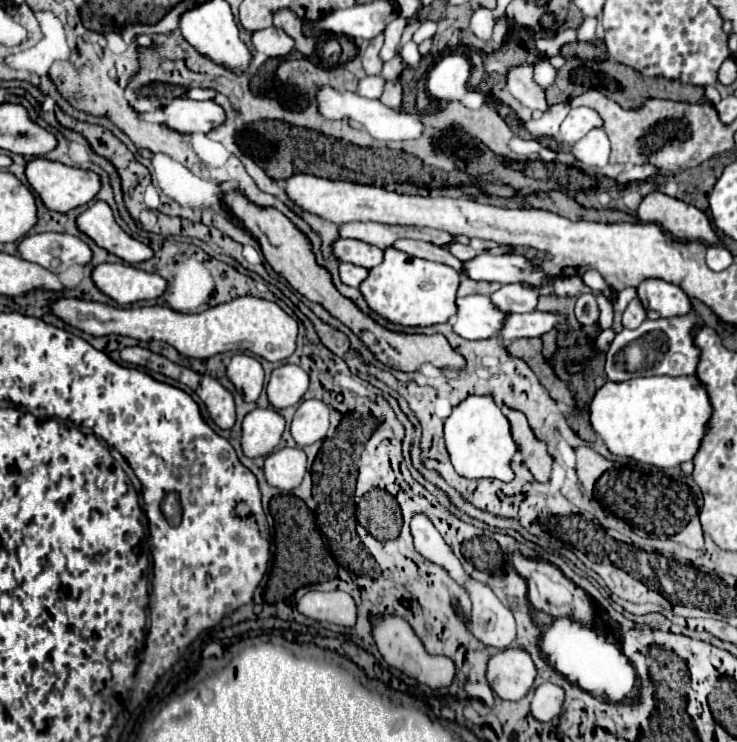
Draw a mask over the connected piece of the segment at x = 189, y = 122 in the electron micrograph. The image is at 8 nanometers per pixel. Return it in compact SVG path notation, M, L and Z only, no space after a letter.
M173 98L171 102L161 106L161 114L165 114L165 126L181 134L207 134L209 130L225 122L223 108L213 100L195 102L189 98Z

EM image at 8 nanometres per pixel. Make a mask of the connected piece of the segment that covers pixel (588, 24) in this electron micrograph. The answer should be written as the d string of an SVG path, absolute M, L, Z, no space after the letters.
M585 18L583 26L581 26L581 30L579 30L577 40L593 42L593 40L595 40L595 24L597 24L597 18Z

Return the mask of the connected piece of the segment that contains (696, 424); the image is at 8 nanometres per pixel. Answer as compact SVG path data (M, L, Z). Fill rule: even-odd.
M649 376L625 382L605 382L589 404L589 420L609 452L657 468L693 460L711 416L709 396L697 376Z

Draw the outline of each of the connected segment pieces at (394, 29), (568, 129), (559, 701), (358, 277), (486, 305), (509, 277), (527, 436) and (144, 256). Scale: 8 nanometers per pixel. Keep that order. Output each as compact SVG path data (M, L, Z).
M397 16L387 28L385 28L385 44L383 44L383 50L381 50L381 60L387 62L393 58L395 54L395 48L401 40L401 34L403 34L403 28L405 28L407 20L403 16Z
M579 106L579 108L571 108L567 118L563 120L561 124L561 140L567 144L567 146L573 146L577 140L581 140L591 128L595 126L601 126L603 120L601 116L593 110L593 108L585 108L585 106Z
M545 682L533 694L531 712L533 712L533 716L537 720L549 722L555 716L559 716L561 706L563 706L563 700L565 700L565 692L561 690L561 686L555 686L551 682Z
M339 264L339 278L343 284L357 288L367 278L367 270L353 264Z
M487 296L457 298L453 332L467 340L493 338L503 328L505 316L507 314L495 308Z
M479 252L475 258L463 260L461 270L463 270L461 274L471 280L487 280L487 282L501 282L501 284L523 282L535 286L553 284L553 278L533 268L525 256L517 256L517 254L493 256L487 252Z
M503 406L503 414L511 424L513 442L517 442L517 450L523 454L523 462L531 470L533 478L537 482L547 482L549 474L551 474L553 458L547 454L545 444L535 438L535 434L529 428L523 412L517 412L517 410L511 410L511 408Z
M95 202L83 214L79 214L77 228L99 248L105 248L129 264L139 264L153 258L153 250L149 246L133 240L119 228L111 208L105 202Z

